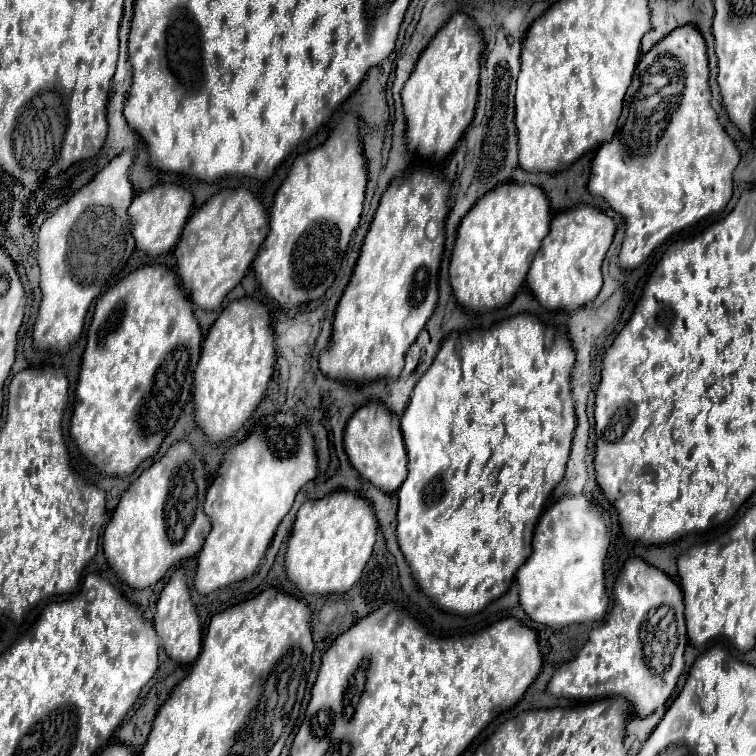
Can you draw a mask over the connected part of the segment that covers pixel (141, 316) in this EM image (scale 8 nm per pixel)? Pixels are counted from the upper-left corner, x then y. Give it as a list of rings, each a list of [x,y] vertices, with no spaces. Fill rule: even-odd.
[[[151,264],[151,266],[143,266],[137,268],[135,272],[131,272],[127,278],[123,278],[119,284],[115,284],[113,288],[109,288],[95,304],[95,314],[87,332],[87,348],[83,352],[83,364],[81,364],[81,372],[79,372],[79,382],[75,388],[75,408],[73,408],[73,418],[71,418],[71,438],[75,440],[75,444],[79,446],[81,454],[85,456],[85,460],[89,460],[99,472],[107,474],[107,476],[131,476],[137,466],[155,456],[157,450],[161,448],[163,438],[169,434],[169,430],[173,428],[179,412],[183,410],[185,402],[191,396],[191,388],[193,388],[193,370],[197,366],[199,360],[199,352],[201,352],[201,330],[199,330],[199,322],[193,314],[193,306],[189,296],[185,294],[185,290],[179,284],[179,278],[175,272],[167,270],[165,266],[159,264]]]

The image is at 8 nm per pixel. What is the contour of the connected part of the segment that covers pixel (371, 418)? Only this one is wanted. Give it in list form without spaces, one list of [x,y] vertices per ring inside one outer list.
[[[377,400],[361,406],[345,428],[345,452],[359,476],[383,492],[395,492],[407,478],[407,452],[401,430],[393,430],[391,412]]]

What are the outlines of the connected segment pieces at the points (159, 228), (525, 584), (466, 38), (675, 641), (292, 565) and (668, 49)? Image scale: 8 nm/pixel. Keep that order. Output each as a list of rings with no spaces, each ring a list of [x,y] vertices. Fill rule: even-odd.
[[[157,184],[147,192],[141,192],[133,198],[133,204],[129,208],[129,216],[133,222],[133,236],[137,242],[137,248],[145,254],[167,254],[177,244],[185,222],[193,208],[193,194],[181,186],[175,184]]]
[[[569,496],[547,508],[535,528],[533,552],[517,572],[519,602],[527,616],[551,628],[603,620],[609,598],[605,594],[605,556],[609,528],[603,510],[587,496]]]
[[[455,14],[425,48],[401,92],[407,120],[405,136],[411,152],[421,158],[443,160],[457,146],[475,114],[481,52],[483,38],[465,14]]]
[[[629,558],[613,584],[613,608],[607,620],[589,632],[589,640],[579,650],[575,660],[555,670],[547,684],[547,692],[557,698],[583,698],[593,700],[605,694],[619,694],[627,698],[639,718],[653,714],[657,708],[663,708],[671,698],[675,684],[685,668],[685,646],[687,646],[687,628],[683,616],[683,592],[681,588],[659,568],[649,566],[641,558]]]
[[[339,490],[321,500],[309,500],[299,508],[287,542],[287,578],[307,594],[343,594],[359,580],[371,558],[375,538],[377,518],[373,506],[355,492]]]
[[[693,26],[675,28],[639,60],[633,82],[625,94],[625,110],[629,108],[629,114],[623,114],[627,116],[623,118],[625,128],[617,128],[613,140],[603,144],[593,158],[589,192],[605,198],[627,224],[619,252],[619,266],[623,270],[639,268],[671,234],[703,220],[705,216],[721,212],[733,196],[733,170],[741,156],[711,106],[707,74],[707,48],[701,32]]]

